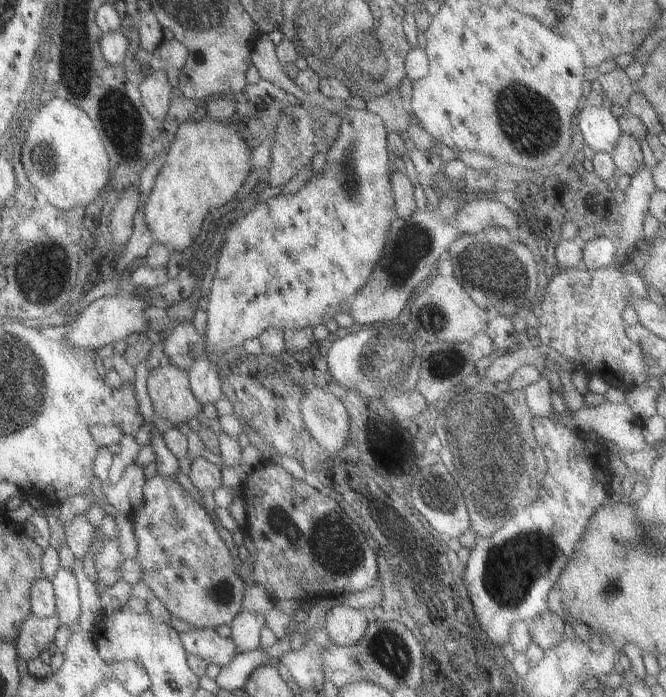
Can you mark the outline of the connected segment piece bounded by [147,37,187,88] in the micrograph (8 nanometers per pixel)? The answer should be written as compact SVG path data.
M163 37L161 44L150 54L151 58L147 67L165 72L169 84L175 88L179 74L181 74L181 68L187 60L187 49L179 41L167 40Z

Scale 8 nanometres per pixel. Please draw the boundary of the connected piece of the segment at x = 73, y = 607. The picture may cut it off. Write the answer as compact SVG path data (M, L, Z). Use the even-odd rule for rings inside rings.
M62 567L57 568L50 578L54 594L54 614L57 616L57 628L74 628L79 618L79 600L75 575Z

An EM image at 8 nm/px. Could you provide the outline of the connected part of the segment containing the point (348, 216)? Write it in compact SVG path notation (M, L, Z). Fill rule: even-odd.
M348 106L341 115L335 140L325 151L323 172L313 176L295 193L278 194L253 205L223 228L223 246L205 298L207 318L202 334L203 352L193 356L191 366L186 370L189 390L201 406L214 405L222 395L217 364L213 362L223 352L259 336L265 328L296 331L313 328L316 324L325 325L340 313L340 303L345 304L365 286L373 266L381 258L389 222L396 216L391 206L393 199L389 182L395 166L386 150L386 136L379 116L367 112L367 109Z

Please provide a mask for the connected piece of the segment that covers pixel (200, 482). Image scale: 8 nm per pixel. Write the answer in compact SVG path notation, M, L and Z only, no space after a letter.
M203 457L196 458L191 462L190 470L186 475L191 480L191 484L197 488L202 498L202 505L211 516L215 507L213 490L221 487L220 466L209 463Z

